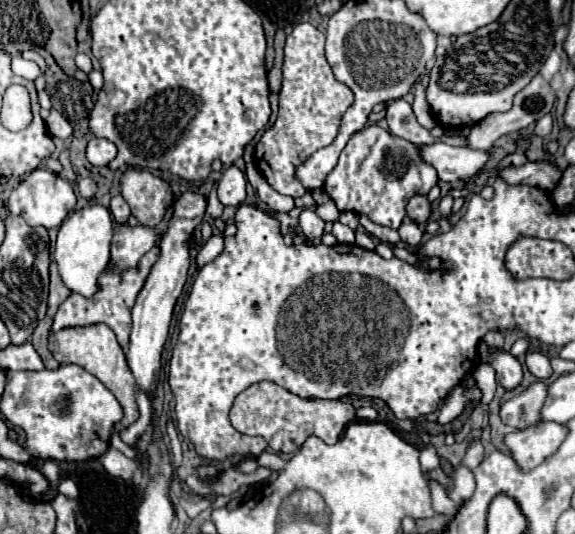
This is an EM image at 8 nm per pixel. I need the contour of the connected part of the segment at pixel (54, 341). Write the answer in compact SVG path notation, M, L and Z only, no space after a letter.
M93 324L83 328L63 328L59 332L49 332L49 350L59 364L77 364L85 368L89 374L97 376L107 390L113 392L117 402L123 406L123 418L117 428L127 428L139 418L135 402L135 378L127 368L125 354L111 328L107 328L105 324Z

